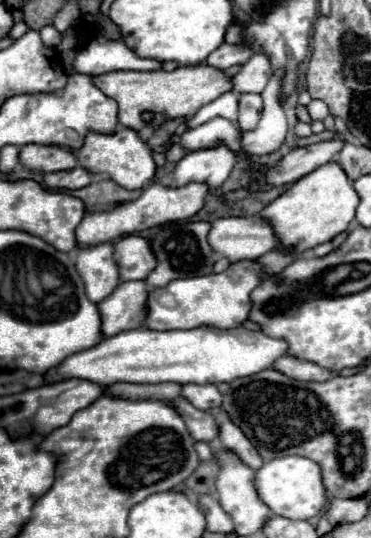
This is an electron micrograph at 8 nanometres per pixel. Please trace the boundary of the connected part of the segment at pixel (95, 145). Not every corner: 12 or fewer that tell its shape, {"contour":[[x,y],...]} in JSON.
{"contour":[[134,129],[90,133],[76,151],[90,173],[124,189],[154,181],[156,161]]}

